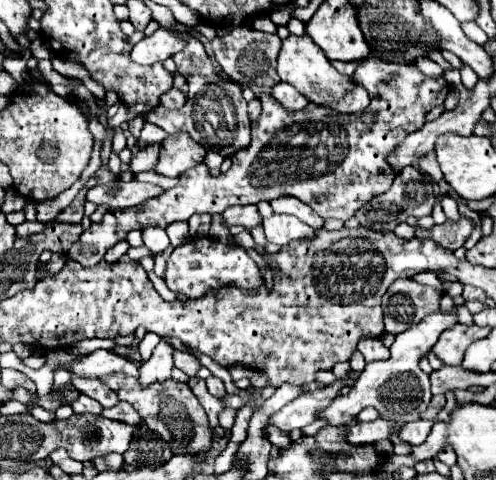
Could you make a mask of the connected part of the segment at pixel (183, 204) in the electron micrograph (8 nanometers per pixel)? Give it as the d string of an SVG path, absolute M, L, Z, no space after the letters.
M367 57L357 63L357 69L351 77L359 87L367 89L371 103L379 103L377 111L361 111L361 113L339 113L327 105L309 103L305 109L289 111L285 109L275 97L269 93L259 95L259 101L263 103L263 113L257 121L251 123L251 145L245 149L239 149L233 155L233 165L227 173L221 173L217 177L209 175L205 163L195 165L191 171L179 175L177 187L163 191L157 197L151 197L143 205L137 205L135 209L111 209L105 213L105 217L99 223L93 223L87 231L81 233L81 237L75 241L73 249L69 249L69 255L75 257L81 265L97 265L105 251L123 241L129 231L133 229L145 229L149 225L167 227L173 221L187 221L193 213L223 213L225 209L233 205L255 205L259 201L271 201L281 195L293 195L307 203L319 217L323 219L341 219L347 221L355 215L359 207L363 207L367 201L371 201L375 195L385 193L393 179L397 177L393 167L387 163L387 157L397 149L397 145L413 131L421 129L425 125L425 115L443 103L445 99L445 79L443 77L427 77L423 75L415 65L401 65L401 63L387 63L379 57Z

